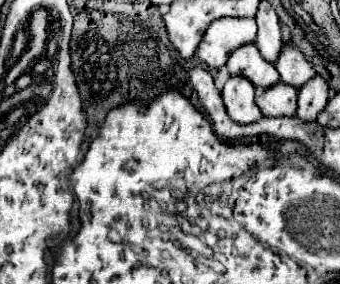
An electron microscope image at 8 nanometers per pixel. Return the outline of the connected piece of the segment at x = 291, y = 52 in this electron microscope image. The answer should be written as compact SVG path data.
M288 42L282 46L278 60L276 60L276 70L282 82L292 84L296 88L300 88L306 80L310 80L310 76L316 74L312 64L304 58L304 54L294 42Z

